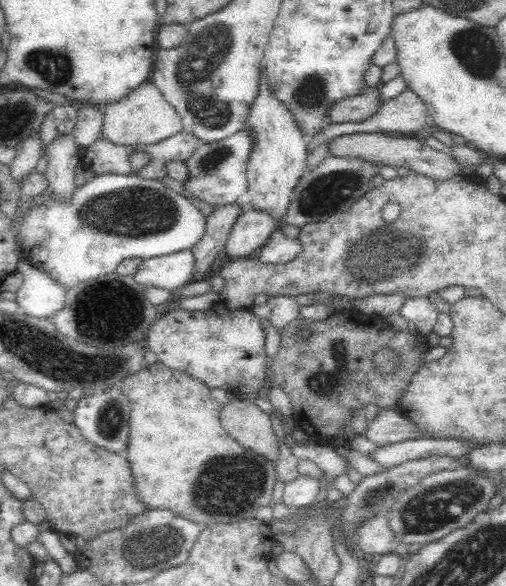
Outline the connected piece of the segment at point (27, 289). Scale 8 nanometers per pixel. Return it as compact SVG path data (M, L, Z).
M21 260L17 271L23 275L23 284L16 292L19 311L30 317L50 317L65 304L67 288L54 281L41 267Z

